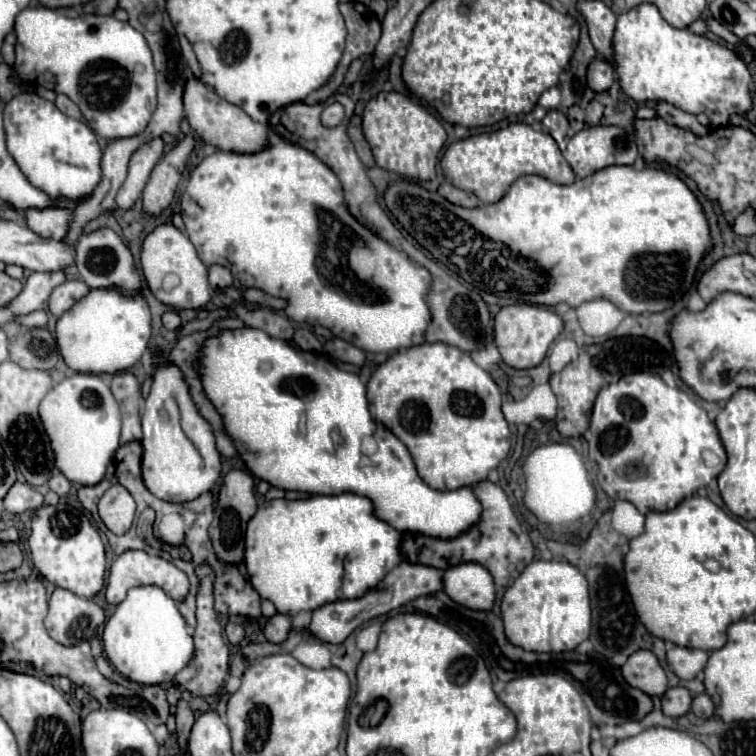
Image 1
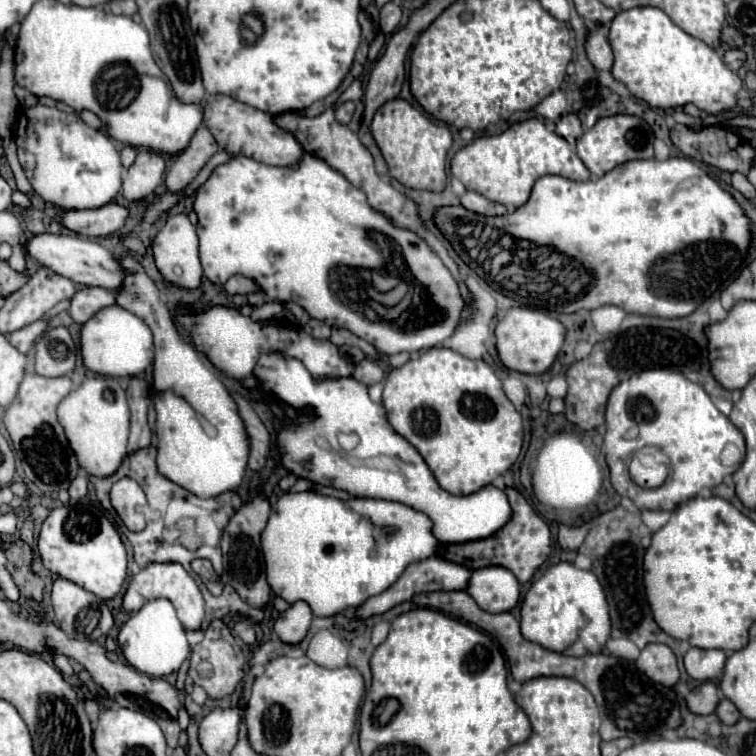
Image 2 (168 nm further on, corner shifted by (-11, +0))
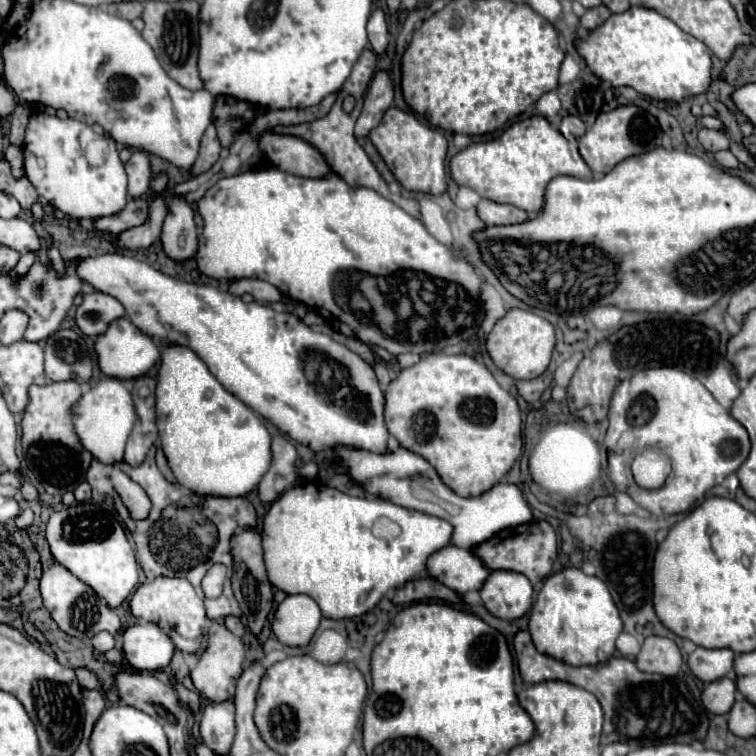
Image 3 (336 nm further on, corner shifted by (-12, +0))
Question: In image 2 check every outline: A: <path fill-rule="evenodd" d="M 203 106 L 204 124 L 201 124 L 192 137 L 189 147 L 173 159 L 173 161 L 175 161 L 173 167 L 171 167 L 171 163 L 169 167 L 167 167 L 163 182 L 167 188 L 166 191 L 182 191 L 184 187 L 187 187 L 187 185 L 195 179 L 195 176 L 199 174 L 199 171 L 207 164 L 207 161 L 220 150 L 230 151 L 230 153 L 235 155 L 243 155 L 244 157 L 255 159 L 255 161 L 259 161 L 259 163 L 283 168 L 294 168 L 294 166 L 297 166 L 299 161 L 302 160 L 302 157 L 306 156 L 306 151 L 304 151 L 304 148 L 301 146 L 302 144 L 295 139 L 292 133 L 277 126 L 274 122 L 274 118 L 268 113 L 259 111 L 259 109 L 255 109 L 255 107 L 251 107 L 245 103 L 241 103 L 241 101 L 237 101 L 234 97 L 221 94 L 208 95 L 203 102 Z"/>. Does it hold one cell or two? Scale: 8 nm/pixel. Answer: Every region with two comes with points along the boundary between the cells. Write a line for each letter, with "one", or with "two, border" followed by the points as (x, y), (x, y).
A: two, border (203, 124), (211, 133), (219, 150)

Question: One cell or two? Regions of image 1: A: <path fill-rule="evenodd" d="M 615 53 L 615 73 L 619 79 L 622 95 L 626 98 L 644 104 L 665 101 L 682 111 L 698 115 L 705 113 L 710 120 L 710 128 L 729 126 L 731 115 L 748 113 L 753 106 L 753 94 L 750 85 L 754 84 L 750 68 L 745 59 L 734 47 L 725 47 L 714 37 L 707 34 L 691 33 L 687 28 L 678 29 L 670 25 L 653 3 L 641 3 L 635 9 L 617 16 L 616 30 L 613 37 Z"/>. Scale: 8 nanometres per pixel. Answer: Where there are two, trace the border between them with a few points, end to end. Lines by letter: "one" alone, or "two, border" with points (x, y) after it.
A: one

